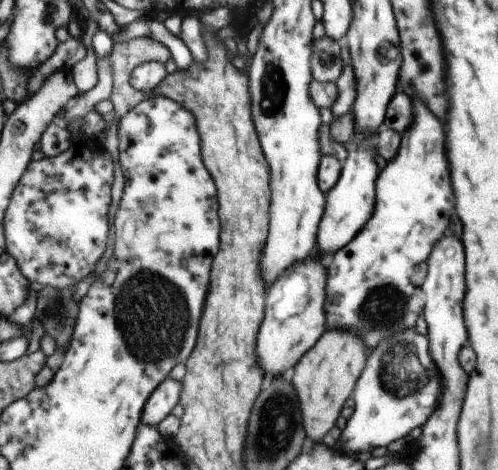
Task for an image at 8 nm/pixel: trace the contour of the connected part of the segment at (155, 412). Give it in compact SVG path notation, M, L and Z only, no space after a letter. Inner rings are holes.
M167 377L146 402L140 424L157 426L179 404L181 381Z

